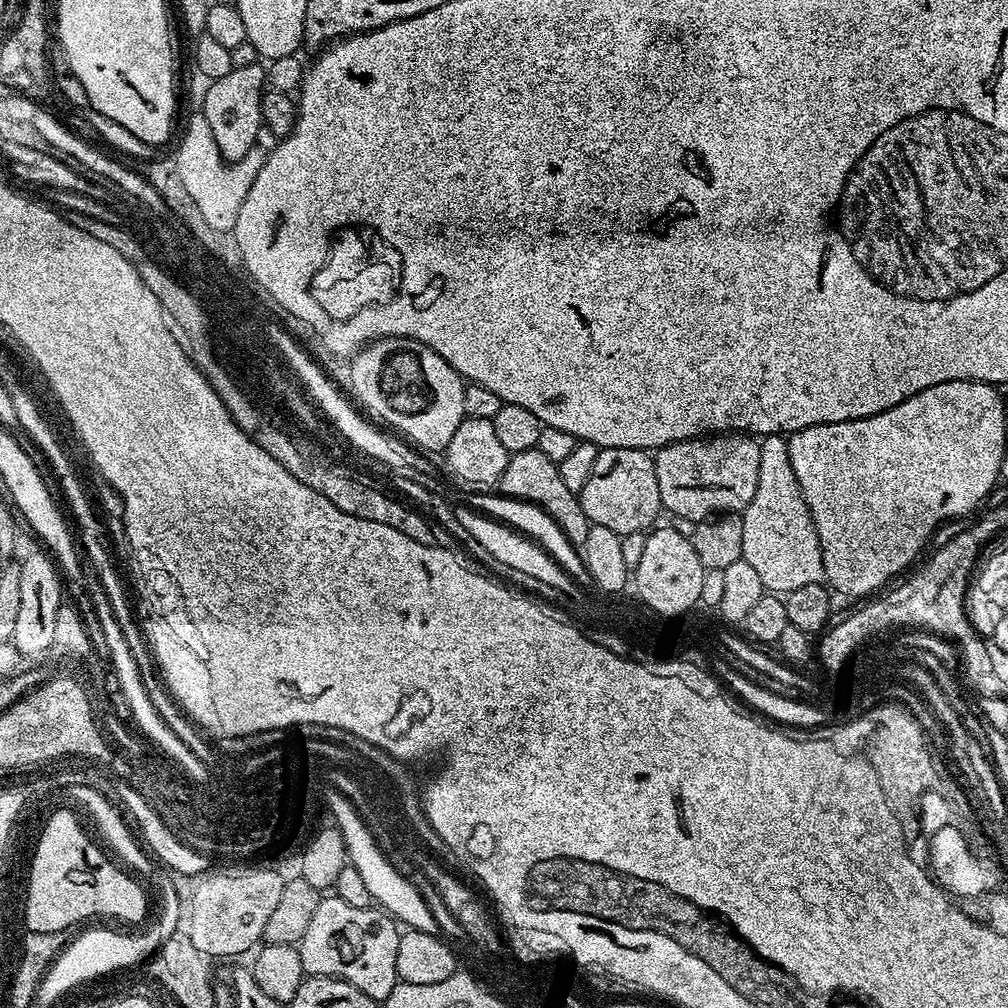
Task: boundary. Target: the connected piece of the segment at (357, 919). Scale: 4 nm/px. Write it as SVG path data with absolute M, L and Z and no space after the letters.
M334 894L321 899L318 910L299 942L305 973L310 976L338 976L358 986L362 994L382 1002L398 983L398 942L401 929L397 921L379 907L349 906Z

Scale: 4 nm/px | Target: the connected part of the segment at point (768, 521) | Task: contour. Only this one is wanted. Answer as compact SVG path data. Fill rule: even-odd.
M783 435L765 436L759 445L758 490L754 490L754 498L742 513L743 559L754 566L769 593L787 594L825 579L822 550L798 478L794 478L794 468L790 466L787 439Z

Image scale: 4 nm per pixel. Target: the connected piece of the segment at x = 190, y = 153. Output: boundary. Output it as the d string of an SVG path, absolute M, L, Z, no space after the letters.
M203 114L192 115L180 140L180 149L174 152L178 175L209 226L217 234L224 234L227 228L228 231L235 229L238 210L242 210L242 202L254 178L258 178L258 170L262 170L266 156L263 151L253 150L241 160L224 160L214 142L214 134L210 134L210 122L206 122Z

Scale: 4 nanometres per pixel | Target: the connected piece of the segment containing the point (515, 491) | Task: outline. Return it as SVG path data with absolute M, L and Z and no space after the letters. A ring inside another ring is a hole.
M535 447L509 455L506 470L502 470L498 492L505 497L536 504L557 523L572 545L579 546L582 542L586 542L586 530L590 522L582 510L579 495L566 490L560 466L550 458L546 458L546 454L542 454Z

